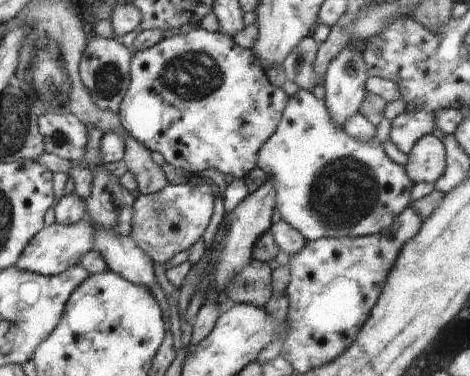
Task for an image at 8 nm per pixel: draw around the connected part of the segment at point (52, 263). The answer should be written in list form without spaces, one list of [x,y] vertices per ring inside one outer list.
[[[85,219],[73,224],[61,224],[54,222],[44,226],[25,247],[25,251],[16,263],[19,270],[53,276],[62,273],[66,268],[75,266],[85,253],[93,249],[95,229]]]

